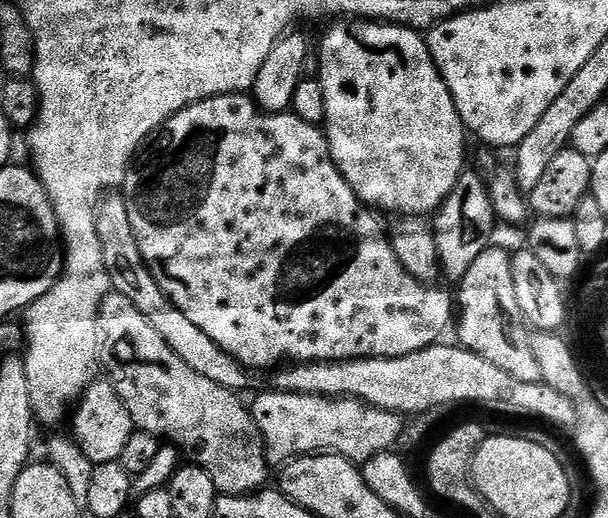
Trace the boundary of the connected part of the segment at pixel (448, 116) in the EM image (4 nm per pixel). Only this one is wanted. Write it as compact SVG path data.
M345 18L330 24L333 25L329 33L321 40L319 79L327 102L323 131L335 166L361 203L370 209L382 208L416 218L424 217L424 212L436 213L461 181L466 167L467 129L429 52L426 37L404 24L370 22L364 18Z

